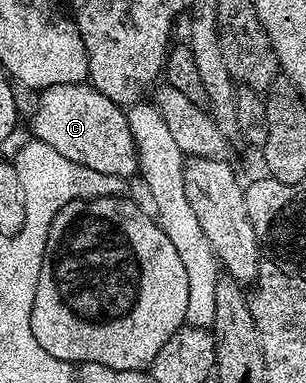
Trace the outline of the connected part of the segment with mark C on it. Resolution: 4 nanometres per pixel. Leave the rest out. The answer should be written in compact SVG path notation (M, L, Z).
M61 83L42 90L35 101L35 109L29 114L34 140L53 147L65 159L73 159L81 167L93 167L93 171L101 171L107 175L117 175L131 179L139 173L139 147L136 130L127 122L124 106L113 103L101 91L97 91L90 83Z

